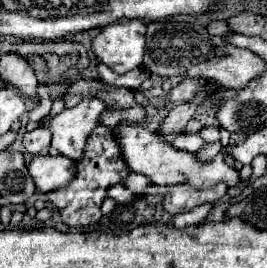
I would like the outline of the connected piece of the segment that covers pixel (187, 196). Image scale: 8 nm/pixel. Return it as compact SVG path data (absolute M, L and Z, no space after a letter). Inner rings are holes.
M180 183L174 185L166 191L164 195L164 209L172 215L178 215L182 211L190 211L202 203L214 203L218 199L222 199L228 191L226 183L218 183L210 189L196 189L190 183Z

